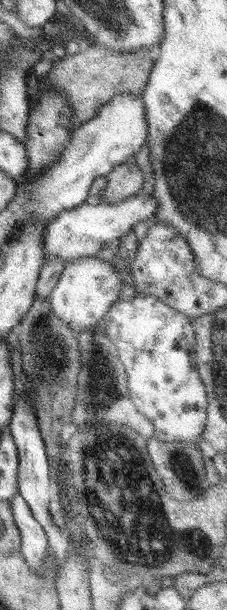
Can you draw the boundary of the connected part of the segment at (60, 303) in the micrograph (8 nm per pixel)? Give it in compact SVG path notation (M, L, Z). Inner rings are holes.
M97 252L94 256L77 258L68 264L48 297L56 316L76 334L93 328L97 322L103 320L105 313L118 301L123 290L121 273L115 271L111 263L105 262L100 254Z

